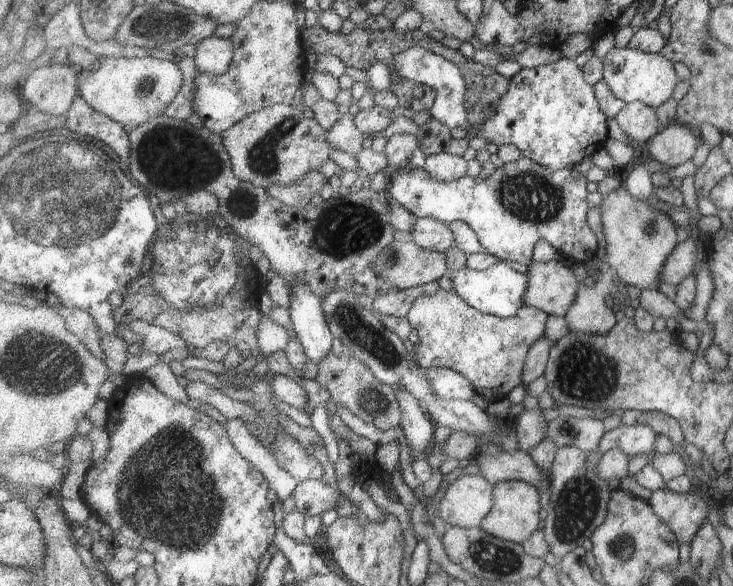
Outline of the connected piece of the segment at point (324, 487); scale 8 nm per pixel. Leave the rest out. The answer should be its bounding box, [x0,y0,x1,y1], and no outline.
[292,480,337,516]

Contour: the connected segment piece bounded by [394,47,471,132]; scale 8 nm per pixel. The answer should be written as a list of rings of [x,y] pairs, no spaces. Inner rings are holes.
[[[414,47],[397,56],[394,70],[399,77],[415,81],[419,86],[428,85],[435,90],[436,102],[430,111],[431,118],[448,125],[451,130],[459,128],[463,128],[466,132],[471,130],[469,112],[465,108],[467,81],[456,65],[443,62],[441,56],[426,50],[424,47]]]

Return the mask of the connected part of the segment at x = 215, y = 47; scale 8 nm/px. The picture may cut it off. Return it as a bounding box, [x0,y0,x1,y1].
[196,36,234,75]

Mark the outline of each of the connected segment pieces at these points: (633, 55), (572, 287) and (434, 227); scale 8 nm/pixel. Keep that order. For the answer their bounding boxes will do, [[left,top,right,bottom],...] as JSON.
[[603,45,680,109],[525,259,583,317],[403,217,456,254]]

